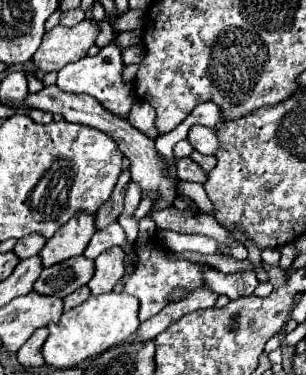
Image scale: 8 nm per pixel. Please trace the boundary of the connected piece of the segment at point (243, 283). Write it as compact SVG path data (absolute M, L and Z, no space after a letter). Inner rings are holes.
M205 267L203 277L205 277L205 287L211 287L215 293L223 293L229 299L239 299L239 297L253 295L255 287L259 285L255 273L251 273L251 271L225 275L225 273L221 273L213 267Z

